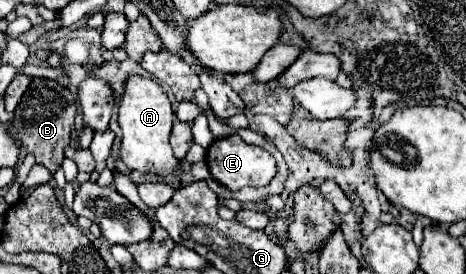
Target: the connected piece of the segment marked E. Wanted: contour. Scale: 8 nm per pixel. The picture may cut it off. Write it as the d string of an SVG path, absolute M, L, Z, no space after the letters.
M230 135L230 137L222 137L216 139L206 155L206 163L210 167L212 177L226 185L230 191L240 191L242 187L266 187L274 175L276 175L276 159L264 151L262 147L256 145L248 145L240 139L240 135Z

